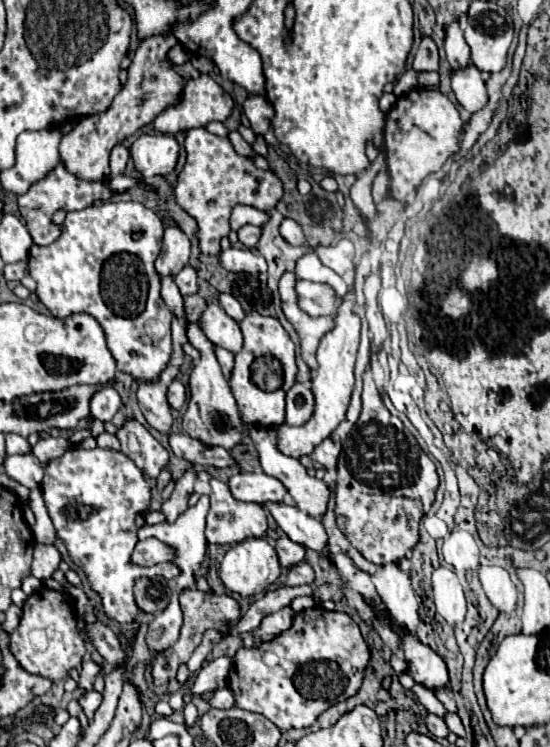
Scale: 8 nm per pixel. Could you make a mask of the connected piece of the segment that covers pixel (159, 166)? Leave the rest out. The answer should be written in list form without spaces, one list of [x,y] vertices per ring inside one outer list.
[[[142,134],[130,146],[134,168],[144,176],[168,174],[178,160],[178,142],[168,134]]]

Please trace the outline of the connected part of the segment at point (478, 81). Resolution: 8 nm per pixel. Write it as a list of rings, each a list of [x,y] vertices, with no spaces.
[[[474,64],[452,72],[452,90],[456,94],[458,104],[470,114],[482,110],[488,102],[482,72]]]

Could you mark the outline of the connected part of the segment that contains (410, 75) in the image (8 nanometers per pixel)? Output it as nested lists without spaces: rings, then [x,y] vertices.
[[[410,68],[410,70],[406,70],[406,72],[396,80],[396,84],[394,84],[394,94],[396,94],[396,96],[402,96],[402,94],[414,90],[416,86],[418,86],[418,72]]]

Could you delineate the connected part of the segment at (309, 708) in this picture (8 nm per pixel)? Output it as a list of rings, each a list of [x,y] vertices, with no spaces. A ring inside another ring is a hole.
[[[310,608],[310,610],[298,612],[294,616],[290,630],[284,630],[282,634],[278,634],[278,638],[272,638],[270,642],[260,642],[258,646],[250,646],[250,648],[240,646],[236,650],[236,654],[232,656],[228,688],[234,694],[236,706],[266,716],[280,730],[308,728],[334,702],[346,700],[358,692],[368,662],[370,662],[370,650],[364,644],[358,624],[348,614],[328,612],[322,608]],[[296,674],[300,674],[300,678],[304,678],[304,688],[298,688]],[[304,690],[314,692],[314,698],[306,698],[302,694]]]

